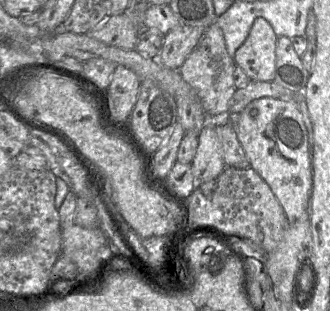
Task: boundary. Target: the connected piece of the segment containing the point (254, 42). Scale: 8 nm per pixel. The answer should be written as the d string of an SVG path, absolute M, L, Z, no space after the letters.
M256 18L247 38L235 52L235 67L241 68L250 81L273 81L277 38L267 20Z

